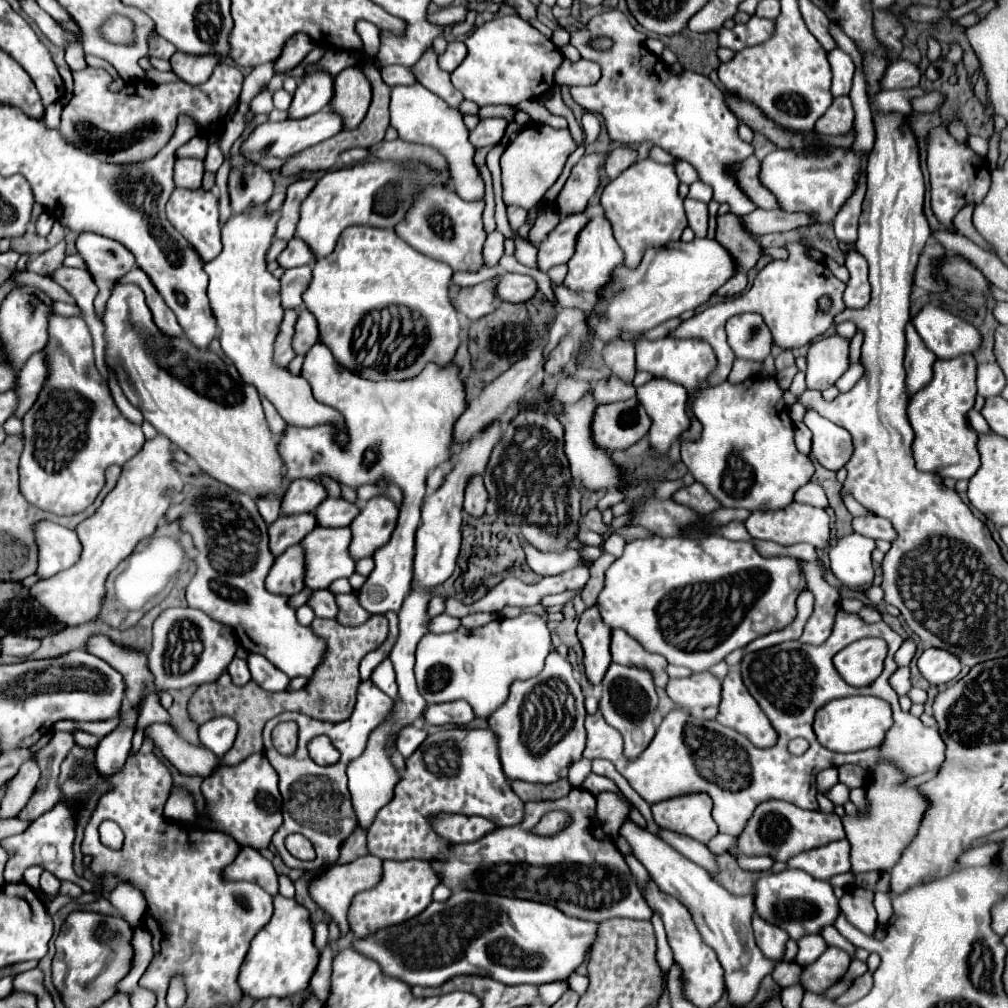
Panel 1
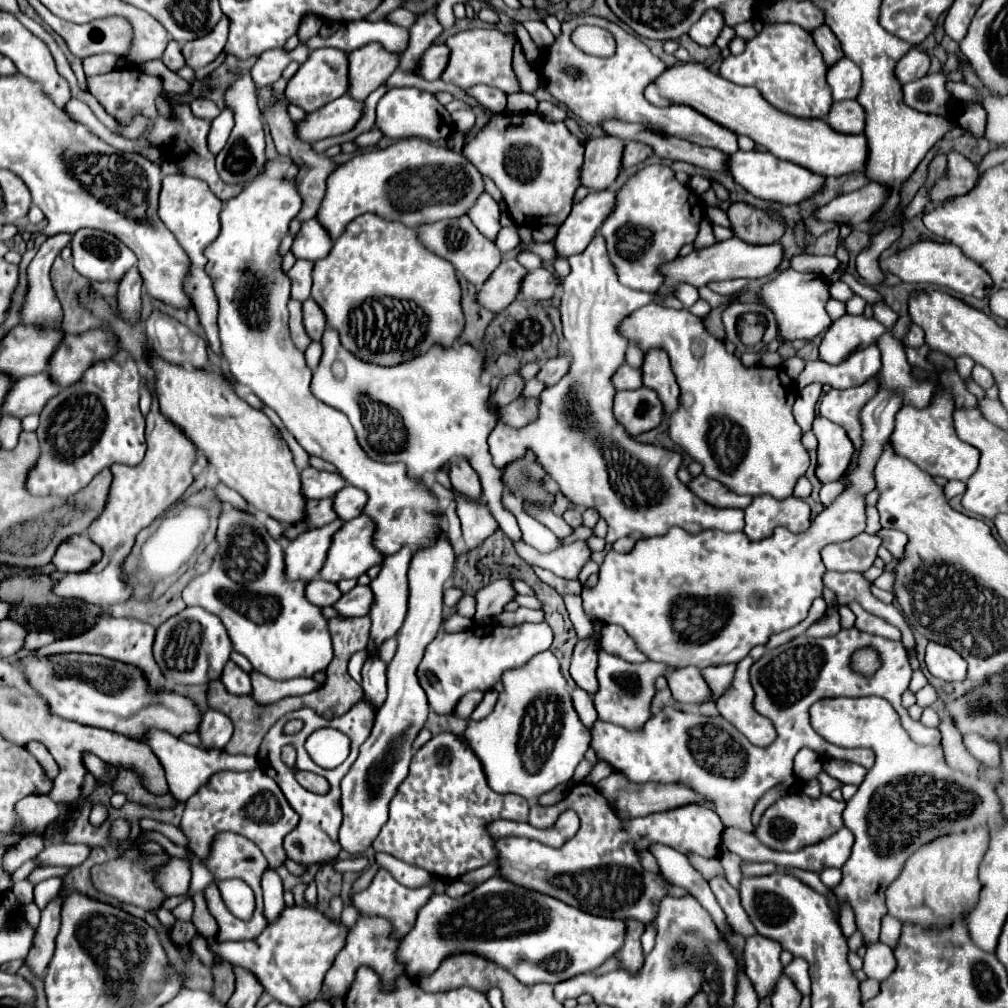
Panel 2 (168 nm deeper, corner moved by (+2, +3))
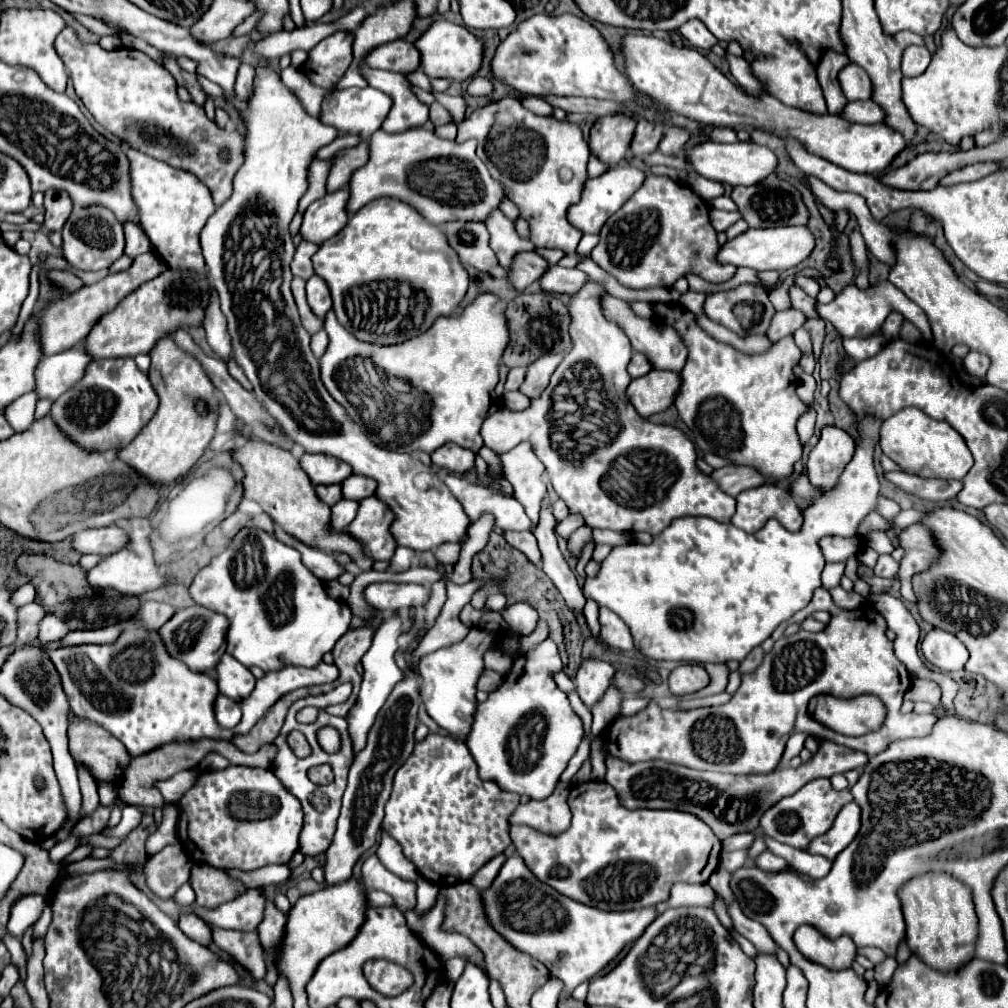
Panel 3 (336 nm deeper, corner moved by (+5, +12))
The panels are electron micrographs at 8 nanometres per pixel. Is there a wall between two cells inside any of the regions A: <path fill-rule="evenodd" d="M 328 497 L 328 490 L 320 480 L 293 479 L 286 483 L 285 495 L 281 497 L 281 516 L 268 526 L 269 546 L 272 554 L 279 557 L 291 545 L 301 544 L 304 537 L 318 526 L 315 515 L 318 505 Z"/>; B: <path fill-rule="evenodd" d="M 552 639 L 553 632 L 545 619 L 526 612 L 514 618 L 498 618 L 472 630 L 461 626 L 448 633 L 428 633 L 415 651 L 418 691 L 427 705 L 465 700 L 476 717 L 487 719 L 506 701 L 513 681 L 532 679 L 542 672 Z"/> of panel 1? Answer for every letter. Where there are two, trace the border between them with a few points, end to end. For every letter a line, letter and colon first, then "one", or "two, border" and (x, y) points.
A: two, border (314, 512), (298, 513), (282, 513)
B: one

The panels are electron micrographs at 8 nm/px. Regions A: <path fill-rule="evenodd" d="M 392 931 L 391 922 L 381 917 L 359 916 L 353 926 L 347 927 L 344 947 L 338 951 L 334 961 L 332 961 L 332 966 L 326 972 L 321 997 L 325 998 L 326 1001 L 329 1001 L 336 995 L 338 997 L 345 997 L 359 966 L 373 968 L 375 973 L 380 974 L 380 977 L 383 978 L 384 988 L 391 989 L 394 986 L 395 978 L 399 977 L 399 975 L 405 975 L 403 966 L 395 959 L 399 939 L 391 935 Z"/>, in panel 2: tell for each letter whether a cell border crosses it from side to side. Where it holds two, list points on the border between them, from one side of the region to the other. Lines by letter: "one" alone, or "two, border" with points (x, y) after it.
A: one

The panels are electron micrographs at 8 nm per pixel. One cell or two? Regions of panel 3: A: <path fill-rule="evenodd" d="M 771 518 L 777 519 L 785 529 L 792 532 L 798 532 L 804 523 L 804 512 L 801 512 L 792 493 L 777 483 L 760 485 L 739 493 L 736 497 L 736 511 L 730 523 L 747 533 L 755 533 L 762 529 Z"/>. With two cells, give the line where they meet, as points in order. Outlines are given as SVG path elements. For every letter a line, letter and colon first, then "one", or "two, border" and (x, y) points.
A: one

